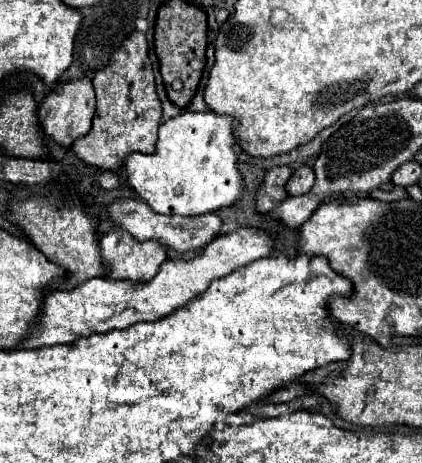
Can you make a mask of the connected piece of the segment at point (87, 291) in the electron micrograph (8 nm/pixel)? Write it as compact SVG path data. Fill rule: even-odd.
M240 226L230 234L218 236L218 240L208 244L208 248L204 248L192 260L166 260L160 266L160 272L150 282L90 278L72 290L56 290L54 294L48 294L48 300L44 302L44 324L40 324L40 334L36 332L36 340L28 340L28 344L24 344L22 348L70 344L84 336L122 330L138 322L162 320L172 312L186 308L194 298L202 296L214 280L220 280L236 272L238 268L270 256L274 248L274 234L268 234L262 228Z

